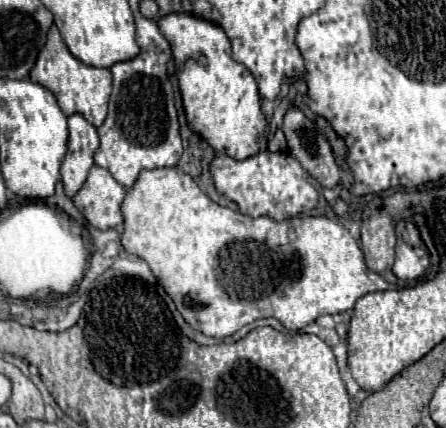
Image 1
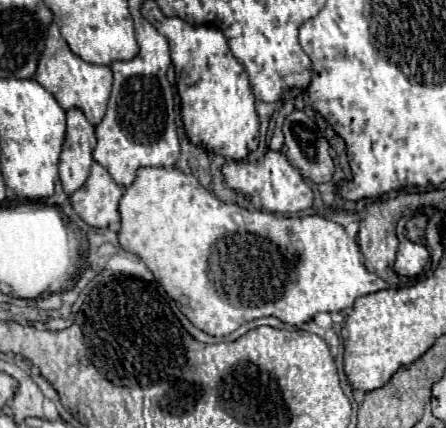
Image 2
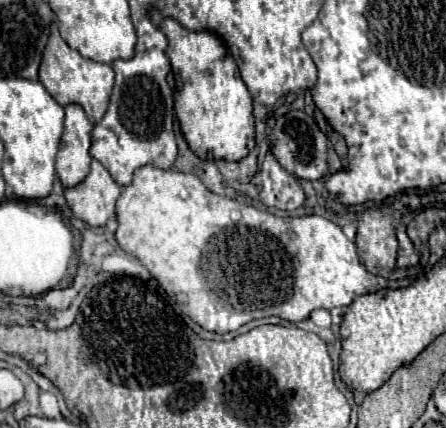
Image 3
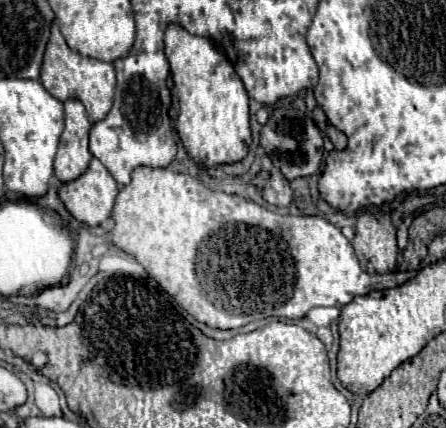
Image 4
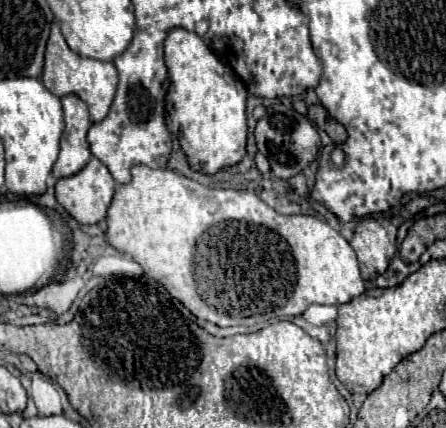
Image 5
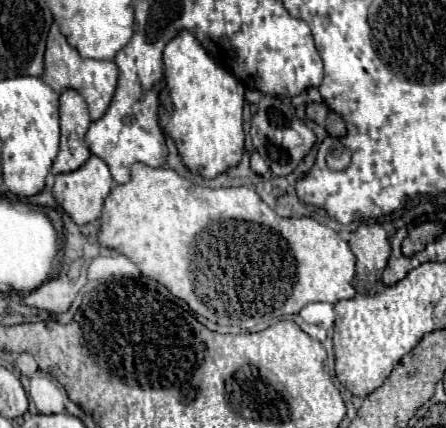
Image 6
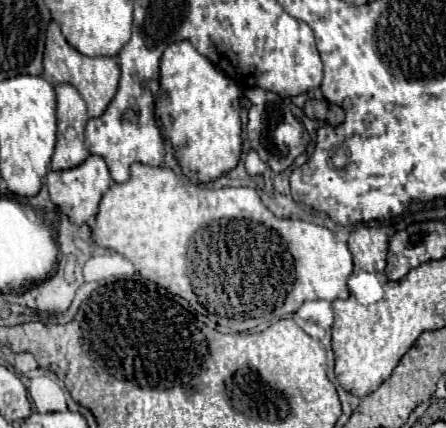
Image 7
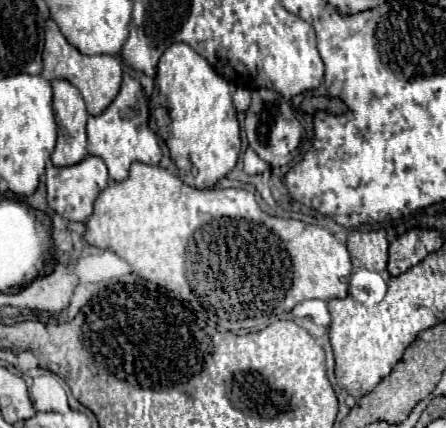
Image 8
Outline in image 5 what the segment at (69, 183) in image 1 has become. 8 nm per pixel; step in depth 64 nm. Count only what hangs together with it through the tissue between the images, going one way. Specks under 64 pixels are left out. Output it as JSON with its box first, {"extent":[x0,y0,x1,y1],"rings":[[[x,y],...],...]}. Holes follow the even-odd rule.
{"extent":[52,96,92,178],"rings":[[[64,96],[62,106],[64,106],[66,128],[60,138],[60,154],[52,170],[56,178],[68,178],[78,174],[92,158],[86,142],[86,132],[90,128],[90,116],[86,104],[78,96]]]}

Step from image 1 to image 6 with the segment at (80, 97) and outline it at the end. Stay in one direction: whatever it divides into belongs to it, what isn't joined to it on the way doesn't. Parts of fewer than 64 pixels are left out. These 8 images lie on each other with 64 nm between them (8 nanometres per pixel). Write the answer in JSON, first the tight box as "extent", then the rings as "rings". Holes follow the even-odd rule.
{"extent":[44,24,118,120],"rings":[[[58,24],[50,26],[48,32],[48,42],[46,42],[46,66],[44,66],[44,82],[58,94],[62,94],[64,90],[76,90],[80,92],[86,102],[88,102],[88,110],[90,110],[90,118],[92,120],[100,120],[104,116],[104,112],[108,110],[108,104],[112,102],[114,90],[116,90],[116,80],[118,80],[118,68],[114,62],[110,60],[90,60],[90,58],[82,58],[62,36]]]}

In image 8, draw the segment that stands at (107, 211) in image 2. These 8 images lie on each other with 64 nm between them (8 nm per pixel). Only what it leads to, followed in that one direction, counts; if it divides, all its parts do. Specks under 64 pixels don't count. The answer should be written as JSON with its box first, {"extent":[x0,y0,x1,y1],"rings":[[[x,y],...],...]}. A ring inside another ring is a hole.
{"extent":[46,156,108,222],"rings":[[[86,156],[80,164],[56,168],[46,168],[46,188],[48,188],[48,206],[58,212],[64,220],[86,222],[94,212],[94,202],[98,194],[108,186],[108,168],[102,158]]]}

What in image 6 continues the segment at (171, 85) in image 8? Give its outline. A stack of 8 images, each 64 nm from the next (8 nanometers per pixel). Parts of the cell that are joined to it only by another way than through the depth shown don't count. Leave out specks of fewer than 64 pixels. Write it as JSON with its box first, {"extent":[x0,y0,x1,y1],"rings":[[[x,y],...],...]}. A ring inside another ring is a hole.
{"extent":[160,30,246,178],"rings":[[[188,30],[178,32],[164,48],[164,68],[166,68],[166,90],[160,94],[160,108],[166,118],[160,118],[160,126],[170,138],[174,138],[176,148],[190,172],[198,172],[204,178],[214,178],[228,168],[236,166],[244,154],[244,94],[246,88],[222,68]]]}

